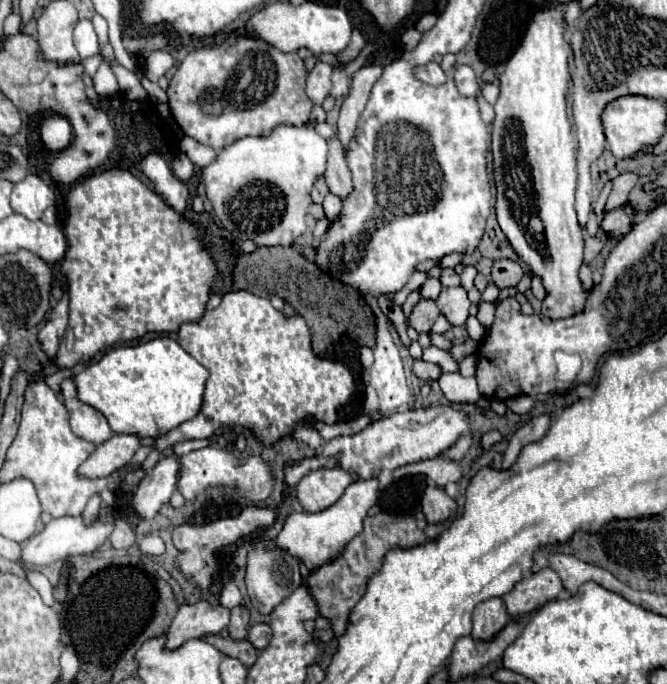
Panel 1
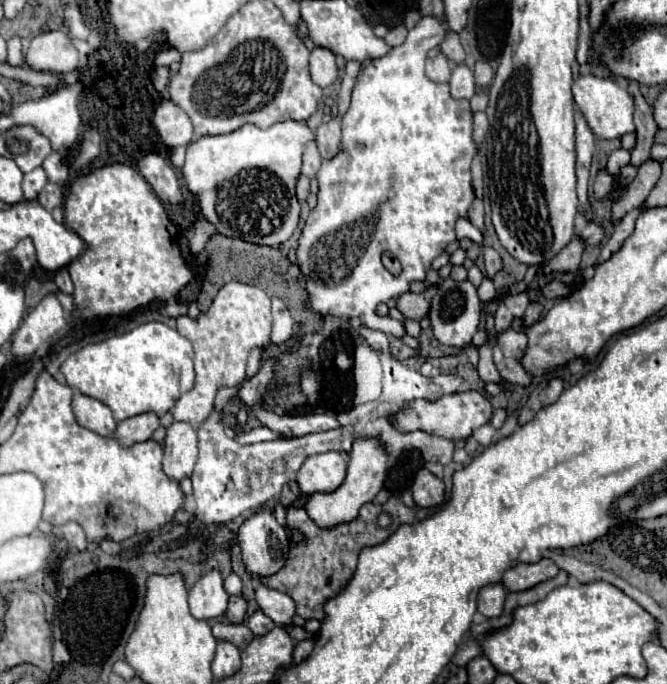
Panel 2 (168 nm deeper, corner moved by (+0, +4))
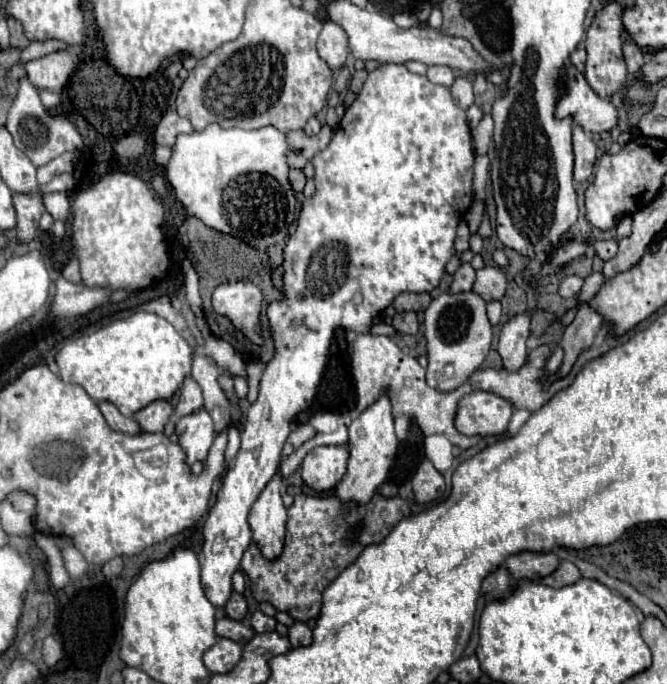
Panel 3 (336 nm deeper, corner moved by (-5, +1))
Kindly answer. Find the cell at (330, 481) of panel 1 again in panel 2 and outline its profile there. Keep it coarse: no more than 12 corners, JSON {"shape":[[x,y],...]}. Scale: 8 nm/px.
{"shape":[[338,452],[306,458],[296,476],[310,496],[344,482],[346,458]]}

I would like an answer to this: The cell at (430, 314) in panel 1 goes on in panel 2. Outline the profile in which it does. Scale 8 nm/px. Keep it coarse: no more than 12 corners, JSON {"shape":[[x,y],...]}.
{"shape":[[436,286],[420,294],[406,292],[398,298],[404,318],[422,320],[428,316]]}

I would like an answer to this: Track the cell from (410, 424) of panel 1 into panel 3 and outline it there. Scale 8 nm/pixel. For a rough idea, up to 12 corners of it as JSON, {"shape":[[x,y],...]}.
{"shape":[[477,391],[461,399],[463,435],[501,435],[513,405]]}

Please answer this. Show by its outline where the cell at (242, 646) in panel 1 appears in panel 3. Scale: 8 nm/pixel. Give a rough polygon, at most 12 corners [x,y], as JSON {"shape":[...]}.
{"shape":[[229,617],[217,621],[215,633],[239,645],[255,635],[251,627]]}

